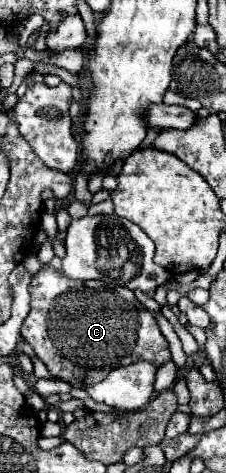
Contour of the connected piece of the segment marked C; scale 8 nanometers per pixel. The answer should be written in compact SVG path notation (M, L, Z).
M46 265L30 281L30 313L22 323L22 337L36 351L38 359L48 367L48 371L70 383L72 387L90 387L108 377L116 367L132 365L138 361L152 361L156 367L162 367L170 361L168 341L158 329L158 323L150 311L134 297L134 293L120 285L106 285L104 281L70 281L60 277L56 269Z

